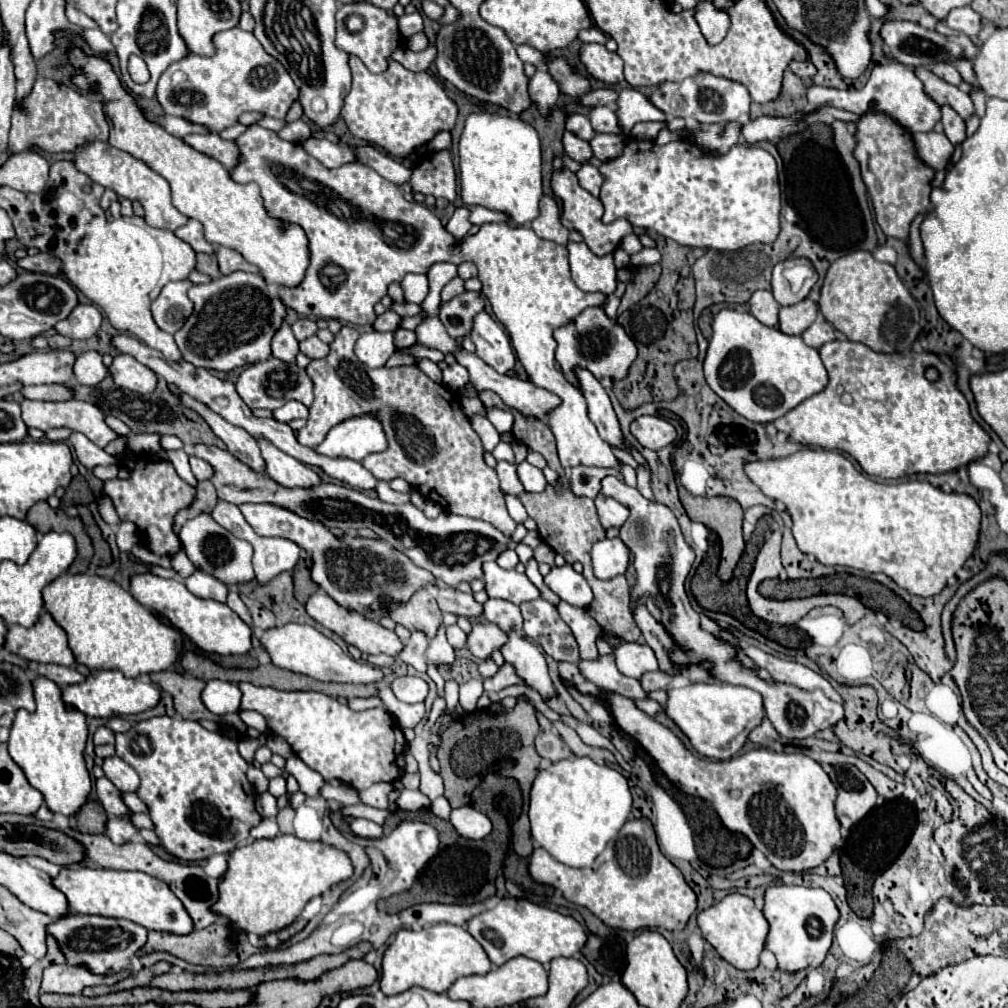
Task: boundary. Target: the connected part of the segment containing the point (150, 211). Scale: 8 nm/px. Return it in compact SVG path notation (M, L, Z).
M100 140L84 142L82 146L78 146L74 150L74 164L80 172L84 172L88 178L92 178L92 182L102 184L104 188L112 188L122 198L138 200L146 210L146 224L150 224L154 228L176 230L188 222L188 218L172 206L168 182L160 174L150 170L144 162L132 158L128 152L122 152L114 146L110 146L108 142L100 142Z

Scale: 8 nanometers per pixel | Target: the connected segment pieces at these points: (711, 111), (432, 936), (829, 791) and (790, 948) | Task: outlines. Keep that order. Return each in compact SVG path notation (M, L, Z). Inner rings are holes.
M698 72L682 82L664 82L658 90L650 96L650 102L660 108L666 116L680 116L680 118L694 118L698 122L732 122L738 118L746 118L750 110L750 94L748 88L740 82L718 78L714 74Z
M434 924L432 928L420 931L400 930L384 954L380 988L386 996L400 994L412 986L444 994L458 978L470 974L486 974L490 968L490 958L486 956L484 948L464 926ZM440 926L444 926L444 946L440 942Z
M606 694L606 702L610 704L614 722L620 730L636 738L648 754L656 760L656 764L662 768L662 772L668 776L672 784L676 784L680 790L692 796L700 796L708 802L712 802L714 810L718 812L722 824L732 830L744 834L754 848L764 852L764 856L778 868L786 872L804 872L810 868L820 866L834 850L836 840L840 840L840 822L834 814L834 800L836 800L836 786L828 778L828 774L822 770L822 766L812 760L806 754L780 754L770 748L754 748L742 756L734 756L730 760L704 760L696 758L690 750L684 748L684 744L660 722L656 722L646 712L638 710L636 704L624 696L618 694ZM738 790L740 796L734 798L730 792Z
M770 886L766 890L764 916L770 924L766 948L776 954L778 968L784 972L798 972L808 966L820 966L832 944L838 908L832 896L822 888L806 886Z

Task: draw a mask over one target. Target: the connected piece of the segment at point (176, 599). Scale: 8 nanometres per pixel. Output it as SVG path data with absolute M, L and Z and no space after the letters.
M146 572L146 574L132 576L130 592L140 604L144 604L146 608L166 616L178 630L182 630L204 652L230 656L230 654L248 654L254 650L252 648L252 628L236 612L232 612L222 602L196 598L184 586L184 582L166 580L166 578L160 578L156 574Z

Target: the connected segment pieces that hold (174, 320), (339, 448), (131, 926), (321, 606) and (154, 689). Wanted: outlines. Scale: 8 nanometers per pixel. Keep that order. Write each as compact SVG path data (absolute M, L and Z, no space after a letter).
M190 280L168 282L162 290L162 296L154 300L154 314L162 316L162 330L174 334L184 326L188 316L192 314L192 302L188 298L188 288L192 286Z
M362 414L336 424L326 434L324 442L316 446L316 452L332 458L362 460L368 454L384 452L386 448L388 448L388 440L378 416Z
M68 914L48 926L48 932L60 942L60 948L66 958L80 956L84 964L96 974L120 972L128 968L130 956L136 954L146 944L146 930L130 920L116 920L104 916L86 916L86 914Z
M318 590L316 594L312 594L306 602L306 612L316 620L320 622L322 626L326 626L328 630L336 632L340 638L344 638L348 644L354 644L358 646L362 652L366 654L388 654L388 656L398 656L400 650L404 648L402 640L396 636L394 630L388 630L384 628L382 624L374 622L372 618L356 612L356 610L348 610L340 604L336 604L324 590Z
M98 670L88 676L86 682L72 684L64 688L64 702L68 706L76 706L86 716L94 718L112 718L112 716L128 716L154 708L162 698L162 690L152 682L142 682L134 678L126 678L118 670Z

